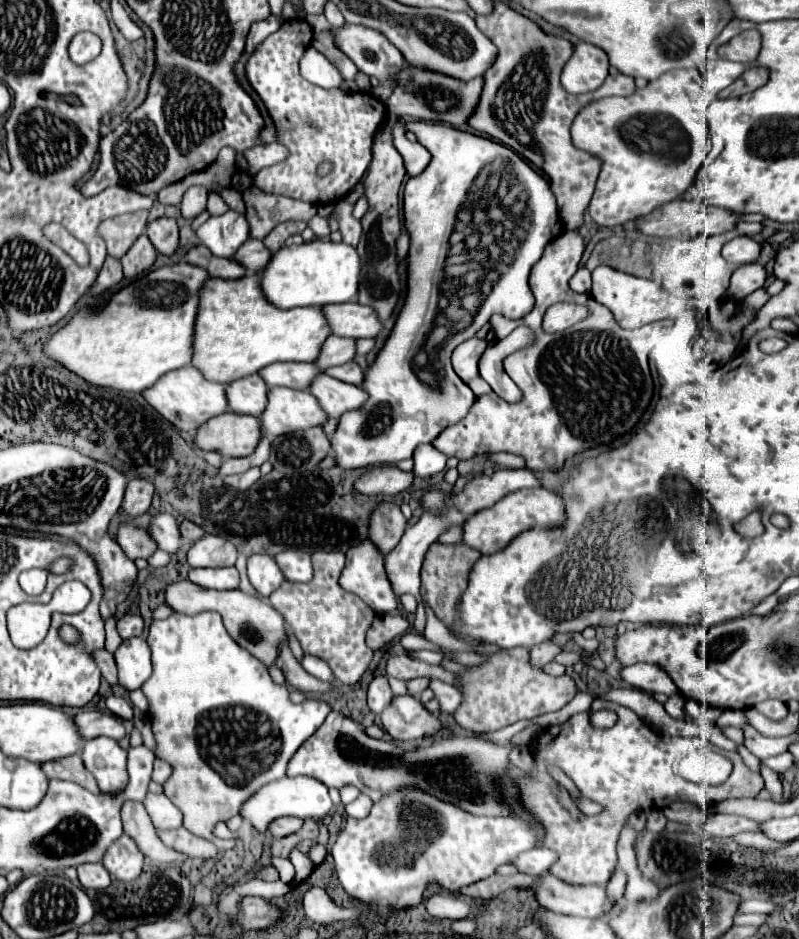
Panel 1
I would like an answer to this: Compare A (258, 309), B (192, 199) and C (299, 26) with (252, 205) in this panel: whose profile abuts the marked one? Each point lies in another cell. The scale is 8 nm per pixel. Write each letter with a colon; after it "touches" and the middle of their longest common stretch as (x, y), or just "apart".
A: apart
B: apart
C: touches (284, 195)

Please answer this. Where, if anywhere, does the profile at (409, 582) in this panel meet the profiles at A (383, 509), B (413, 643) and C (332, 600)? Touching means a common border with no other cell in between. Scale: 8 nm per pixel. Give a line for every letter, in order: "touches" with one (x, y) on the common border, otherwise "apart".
A: touches (398, 541)
B: apart
C: apart

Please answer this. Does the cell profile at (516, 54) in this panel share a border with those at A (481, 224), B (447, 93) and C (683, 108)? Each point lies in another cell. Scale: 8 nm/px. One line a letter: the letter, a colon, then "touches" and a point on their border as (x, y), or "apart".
A: touches (538, 171)
B: touches (477, 100)
C: touches (587, 151)

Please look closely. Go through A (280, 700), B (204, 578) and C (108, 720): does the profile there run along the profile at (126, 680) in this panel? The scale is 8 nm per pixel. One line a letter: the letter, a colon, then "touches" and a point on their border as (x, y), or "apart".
A: touches (151, 660)
B: apart
C: apart

